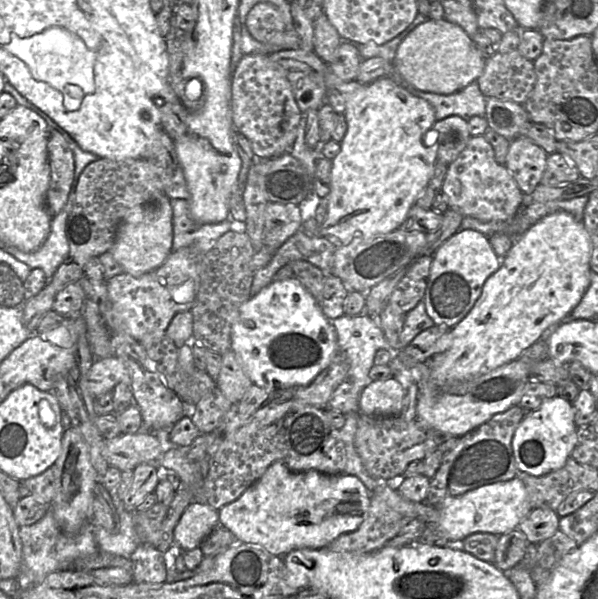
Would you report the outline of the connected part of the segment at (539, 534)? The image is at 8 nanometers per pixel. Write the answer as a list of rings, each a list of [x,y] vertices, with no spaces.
[[[550,508],[532,509],[521,521],[518,530],[523,532],[530,544],[538,544],[559,530],[557,513]]]

